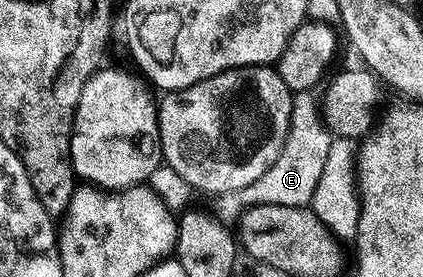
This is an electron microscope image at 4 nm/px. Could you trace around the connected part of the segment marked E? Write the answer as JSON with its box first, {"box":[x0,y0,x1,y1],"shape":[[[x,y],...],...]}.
{"box":[230,90,333,208],"shape":[[[297,90],[292,96],[292,115],[288,125],[288,135],[282,144],[282,152],[278,152],[278,160],[254,180],[246,188],[235,191],[231,195],[230,201],[239,208],[249,208],[251,206],[303,206],[307,207],[314,196],[314,188],[318,188],[318,180],[322,180],[322,168],[326,168],[326,156],[330,152],[330,144],[333,135],[329,134],[324,119],[320,117],[318,98],[312,90]]]}

